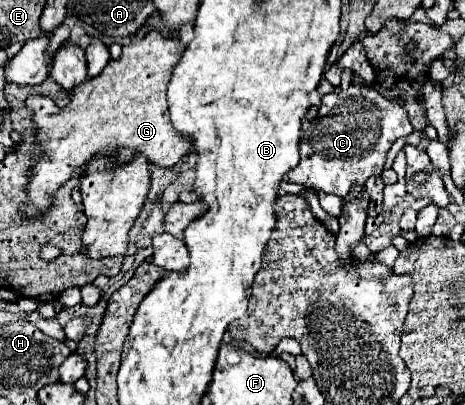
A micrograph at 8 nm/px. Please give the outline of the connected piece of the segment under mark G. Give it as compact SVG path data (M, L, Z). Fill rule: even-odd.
M151 30L145 38L129 36L119 42L123 44L119 60L109 60L99 76L77 86L65 108L57 108L57 104L47 96L27 98L25 104L33 110L37 138L45 150L45 156L39 158L37 166L31 170L31 182L27 186L29 200L23 210L29 218L45 212L51 206L51 194L71 176L83 174L87 162L105 146L123 146L117 154L119 162L141 152L151 164L163 168L175 166L191 150L191 140L173 128L165 98L171 70L185 44L177 36L163 36L159 30Z

